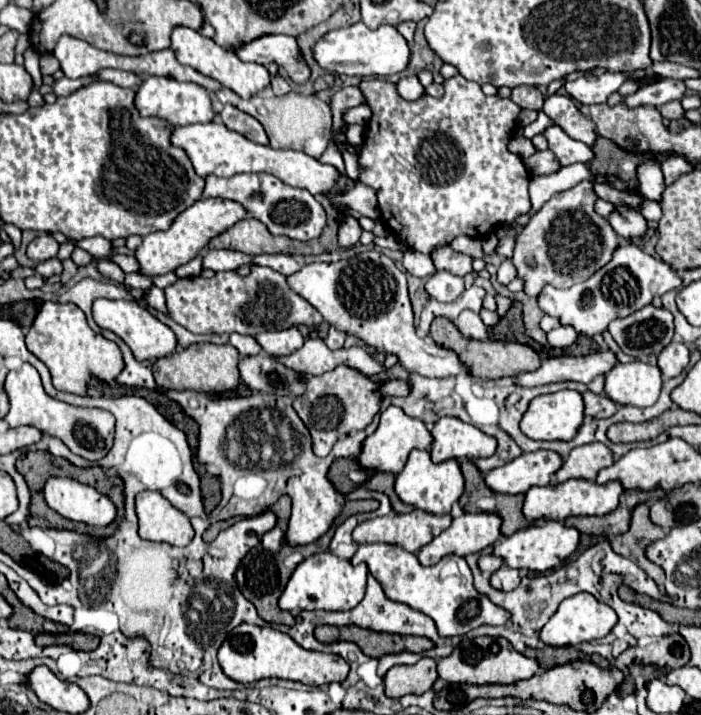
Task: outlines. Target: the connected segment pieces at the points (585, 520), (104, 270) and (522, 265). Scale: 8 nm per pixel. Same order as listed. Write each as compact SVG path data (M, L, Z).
M620 504L614 512L604 514L604 516L578 516L578 518L568 518L566 526L572 526L580 530L582 534L590 536L616 536L624 534L630 524L630 508Z
M102 260L102 262L98 262L98 272L104 276L104 278L108 278L108 280L114 280L114 282L124 282L124 272L122 272L122 268L118 266L118 264L114 264L114 262L110 262L110 260Z
M586 180L570 190L554 194L518 232L512 264L516 266L516 276L524 282L524 292L530 298L538 300L546 284L568 288L588 280L596 270L610 262L618 248L618 234L610 228L608 220L594 212L598 196L592 186L594 184Z

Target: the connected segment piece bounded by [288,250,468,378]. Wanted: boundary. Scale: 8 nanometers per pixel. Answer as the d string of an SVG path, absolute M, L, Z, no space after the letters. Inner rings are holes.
M368 250L352 260L306 264L302 270L288 276L288 280L294 292L306 298L330 326L348 336L360 338L382 356L396 354L398 364L402 364L408 372L436 378L468 374L452 350L440 348L434 342L424 342L416 336L406 276L382 252Z

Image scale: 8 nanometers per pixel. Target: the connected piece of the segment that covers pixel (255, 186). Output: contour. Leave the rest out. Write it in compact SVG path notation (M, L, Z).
M266 172L236 174L230 178L218 178L210 174L204 180L206 180L206 186L204 186L202 198L222 198L222 200L238 202L250 216L264 222L266 228L276 236L288 236L294 240L312 240L312 238L318 238L322 228L326 226L324 208L310 192L300 188L290 188Z

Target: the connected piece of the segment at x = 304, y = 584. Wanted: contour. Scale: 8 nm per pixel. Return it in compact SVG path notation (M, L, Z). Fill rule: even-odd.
M332 552L314 554L296 566L278 600L278 606L292 614L298 614L302 610L326 610L326 612L352 610L364 598L366 576L368 576L366 564L352 566L348 560L338 558Z

